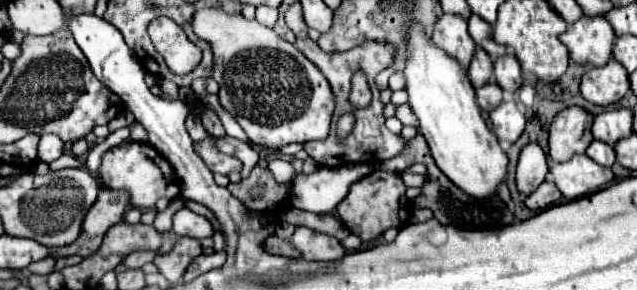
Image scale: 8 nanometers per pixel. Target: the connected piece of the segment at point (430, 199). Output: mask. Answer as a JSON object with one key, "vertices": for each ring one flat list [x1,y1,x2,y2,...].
{"vertices":[[420,133,414,139,410,139,408,155,414,157,412,163,426,163,426,167,428,167,428,175,426,175,426,183,422,187,422,195,414,203,418,207,428,207,442,225,452,225,452,227,460,227,460,229,498,229,498,227,506,227,514,221,514,215,510,213,510,209,504,205,504,201,498,195,490,195,486,199,474,199,468,193,464,193,462,189,458,189,436,167,434,159,430,155,430,149,426,145,426,139]]}

